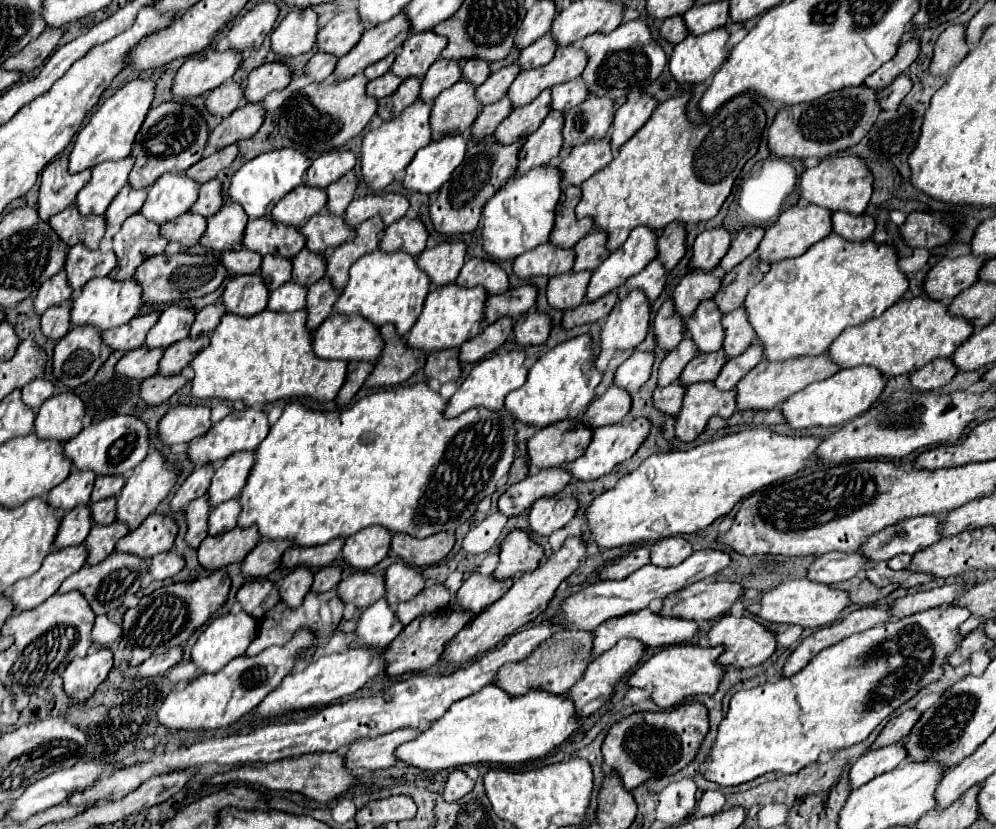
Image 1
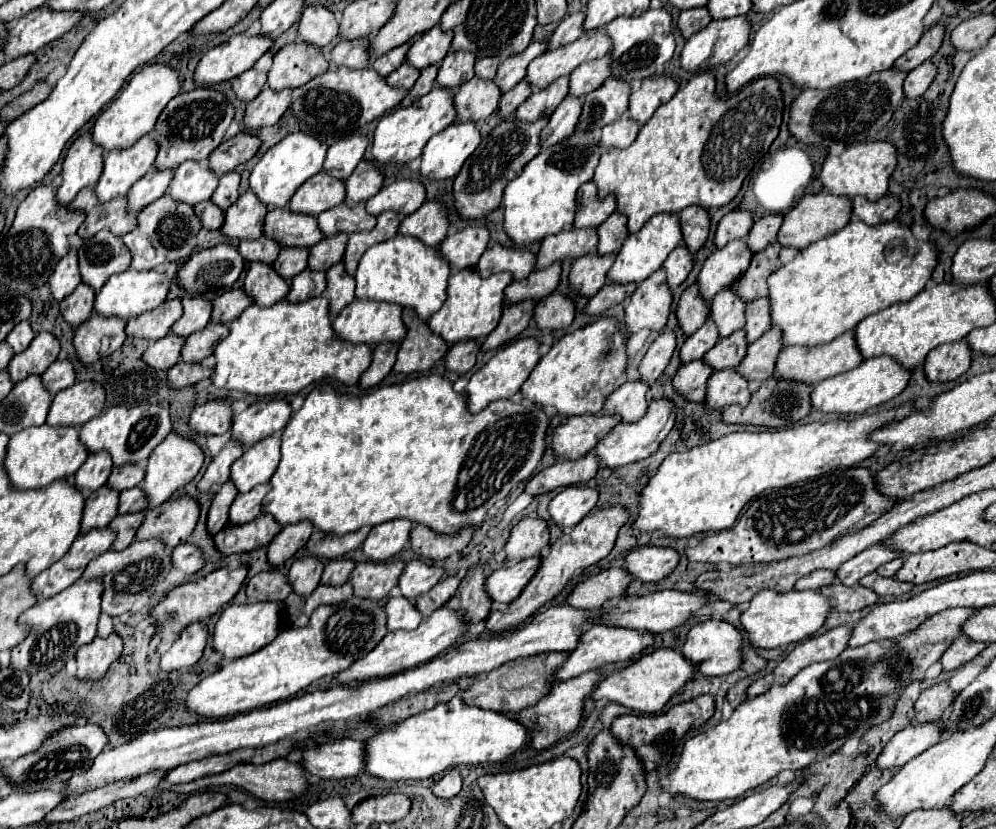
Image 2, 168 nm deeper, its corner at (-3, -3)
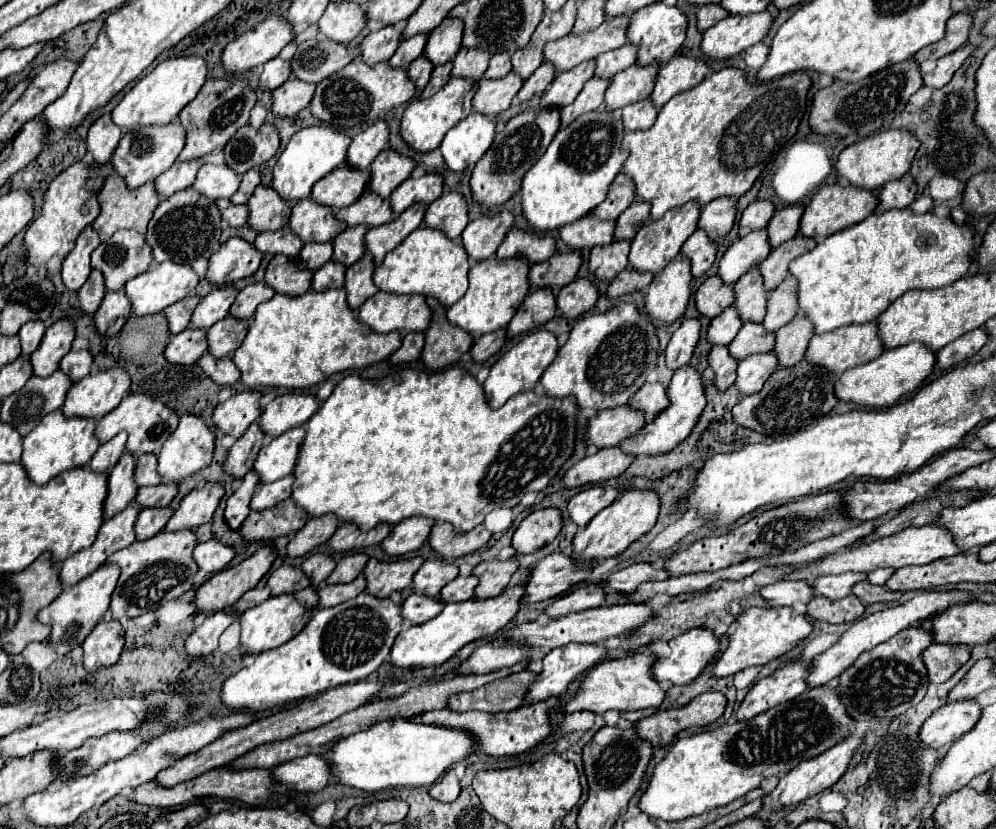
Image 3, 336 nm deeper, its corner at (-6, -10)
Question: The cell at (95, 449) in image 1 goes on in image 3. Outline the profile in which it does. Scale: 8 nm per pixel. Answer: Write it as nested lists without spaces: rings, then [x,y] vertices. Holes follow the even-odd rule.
[[[128,394],[110,414],[106,414],[102,420],[98,420],[96,438],[100,442],[108,442],[120,430],[128,430],[128,434],[130,434],[128,442],[126,442],[128,452],[132,452],[134,456],[140,456],[146,452],[158,454],[162,444],[168,440],[170,432],[176,430],[178,420],[180,420],[178,414],[174,414],[174,410],[170,410],[166,404],[158,402],[156,398],[150,398],[146,394]]]

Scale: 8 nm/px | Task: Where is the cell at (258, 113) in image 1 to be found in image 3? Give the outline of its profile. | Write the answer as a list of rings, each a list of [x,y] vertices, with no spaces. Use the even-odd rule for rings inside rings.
[[[290,78],[282,86],[278,86],[278,90],[274,90],[272,110],[276,116],[296,116],[302,108],[310,104],[312,96],[314,96],[314,84]]]

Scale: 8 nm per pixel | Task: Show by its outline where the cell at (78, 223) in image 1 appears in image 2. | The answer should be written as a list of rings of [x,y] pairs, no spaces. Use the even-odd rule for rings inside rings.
[[[83,189],[67,205],[67,209],[85,211],[85,215],[87,215],[85,223],[77,231],[77,235],[83,239],[99,233],[101,229],[109,229],[117,237],[129,233],[131,227],[135,229],[135,217],[127,215],[125,197],[117,197],[117,199],[111,199],[107,203],[99,203],[93,189]]]

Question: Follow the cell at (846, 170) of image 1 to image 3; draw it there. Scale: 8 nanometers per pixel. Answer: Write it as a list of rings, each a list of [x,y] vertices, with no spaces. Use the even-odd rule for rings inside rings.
[[[884,130],[874,136],[866,136],[860,142],[850,144],[838,156],[836,170],[842,184],[854,184],[868,190],[878,190],[890,180],[902,178],[910,170],[910,162],[918,150],[918,138],[908,130]]]

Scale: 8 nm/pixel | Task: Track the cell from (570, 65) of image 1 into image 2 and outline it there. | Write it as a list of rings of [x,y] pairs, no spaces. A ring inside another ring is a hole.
[[[605,29],[587,31],[577,41],[559,47],[555,51],[547,51],[539,55],[535,61],[531,61],[527,67],[525,81],[529,81],[533,89],[545,89],[555,79],[571,75],[571,71],[575,71],[579,63],[599,59],[607,55],[609,49],[611,49],[611,39],[607,37]]]

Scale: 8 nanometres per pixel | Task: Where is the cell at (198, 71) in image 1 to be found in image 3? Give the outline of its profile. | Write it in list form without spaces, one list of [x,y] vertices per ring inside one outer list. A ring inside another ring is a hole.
[[[272,14],[226,46],[222,54],[224,70],[226,74],[234,74],[250,70],[252,66],[262,66],[266,60],[276,58],[292,40],[292,24],[286,18]]]

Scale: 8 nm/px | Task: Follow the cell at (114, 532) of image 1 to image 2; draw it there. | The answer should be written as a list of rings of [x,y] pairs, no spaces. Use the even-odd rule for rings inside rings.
[[[127,513],[127,515],[117,515],[109,525],[115,531],[115,543],[111,545],[111,549],[115,551],[123,551],[125,547],[129,547],[129,543],[135,539],[135,531],[139,529],[139,525],[143,523],[143,513]]]

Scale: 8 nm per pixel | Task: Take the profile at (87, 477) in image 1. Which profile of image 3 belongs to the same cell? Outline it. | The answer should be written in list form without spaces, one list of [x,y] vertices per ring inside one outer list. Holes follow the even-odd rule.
[[[116,434],[110,442],[100,444],[100,450],[90,460],[90,468],[94,472],[108,474],[110,468],[114,468],[114,464],[120,460],[120,456],[124,452],[124,444],[126,444],[126,434]]]

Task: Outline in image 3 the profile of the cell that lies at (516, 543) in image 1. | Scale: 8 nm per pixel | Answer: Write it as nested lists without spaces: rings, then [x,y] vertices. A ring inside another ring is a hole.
[[[542,508],[528,514],[512,536],[518,554],[530,554],[550,544],[562,530],[562,514],[558,508]]]

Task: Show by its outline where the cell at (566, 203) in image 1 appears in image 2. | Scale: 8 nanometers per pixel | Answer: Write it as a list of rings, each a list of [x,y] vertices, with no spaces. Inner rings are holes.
[[[593,181],[585,183],[579,189],[573,229],[599,227],[615,211],[615,199],[613,197],[605,197],[605,199],[595,199],[595,197],[597,197],[597,189],[595,189]]]

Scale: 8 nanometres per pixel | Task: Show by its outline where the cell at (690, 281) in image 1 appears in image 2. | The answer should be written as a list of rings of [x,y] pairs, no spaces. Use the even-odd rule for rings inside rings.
[[[731,241],[723,249],[707,257],[703,269],[697,275],[697,287],[703,301],[711,301],[721,289],[731,287],[743,271],[747,271],[753,253],[747,249],[745,241]]]

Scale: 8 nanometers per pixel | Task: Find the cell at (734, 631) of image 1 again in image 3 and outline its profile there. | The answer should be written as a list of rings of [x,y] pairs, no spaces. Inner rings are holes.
[[[706,628],[686,630],[684,634],[672,638],[668,642],[668,646],[672,648],[670,656],[658,658],[652,666],[652,678],[656,678],[660,684],[686,684],[686,682],[694,680],[706,668],[706,664],[714,658],[714,654],[718,652],[718,640]]]

